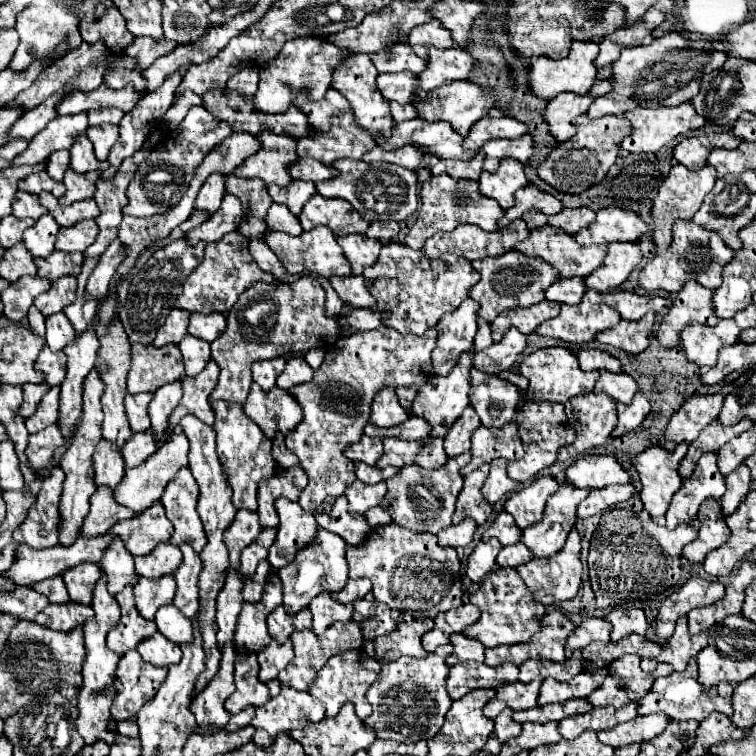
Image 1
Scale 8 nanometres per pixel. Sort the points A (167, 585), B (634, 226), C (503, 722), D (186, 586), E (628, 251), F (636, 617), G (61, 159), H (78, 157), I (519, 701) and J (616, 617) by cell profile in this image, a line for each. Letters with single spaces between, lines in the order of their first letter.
A
B
C
D
E
F J
G
H
I

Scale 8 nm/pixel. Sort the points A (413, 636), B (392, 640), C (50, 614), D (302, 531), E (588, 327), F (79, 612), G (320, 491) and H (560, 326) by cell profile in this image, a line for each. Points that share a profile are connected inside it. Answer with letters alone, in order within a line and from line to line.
A B
C F
D
E H
G

